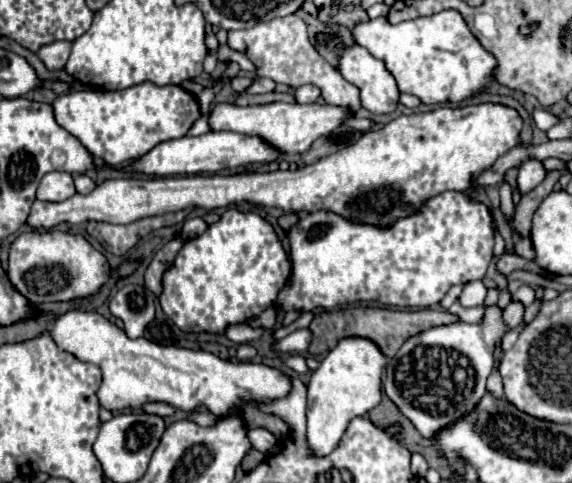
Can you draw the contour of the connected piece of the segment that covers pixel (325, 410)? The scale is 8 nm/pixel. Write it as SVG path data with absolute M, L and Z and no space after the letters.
M344 338L330 350L320 368L312 372L308 382L306 444L314 456L322 458L332 454L338 448L350 420L356 416L368 416L368 412L380 404L380 378L384 364L386 356L370 340Z

